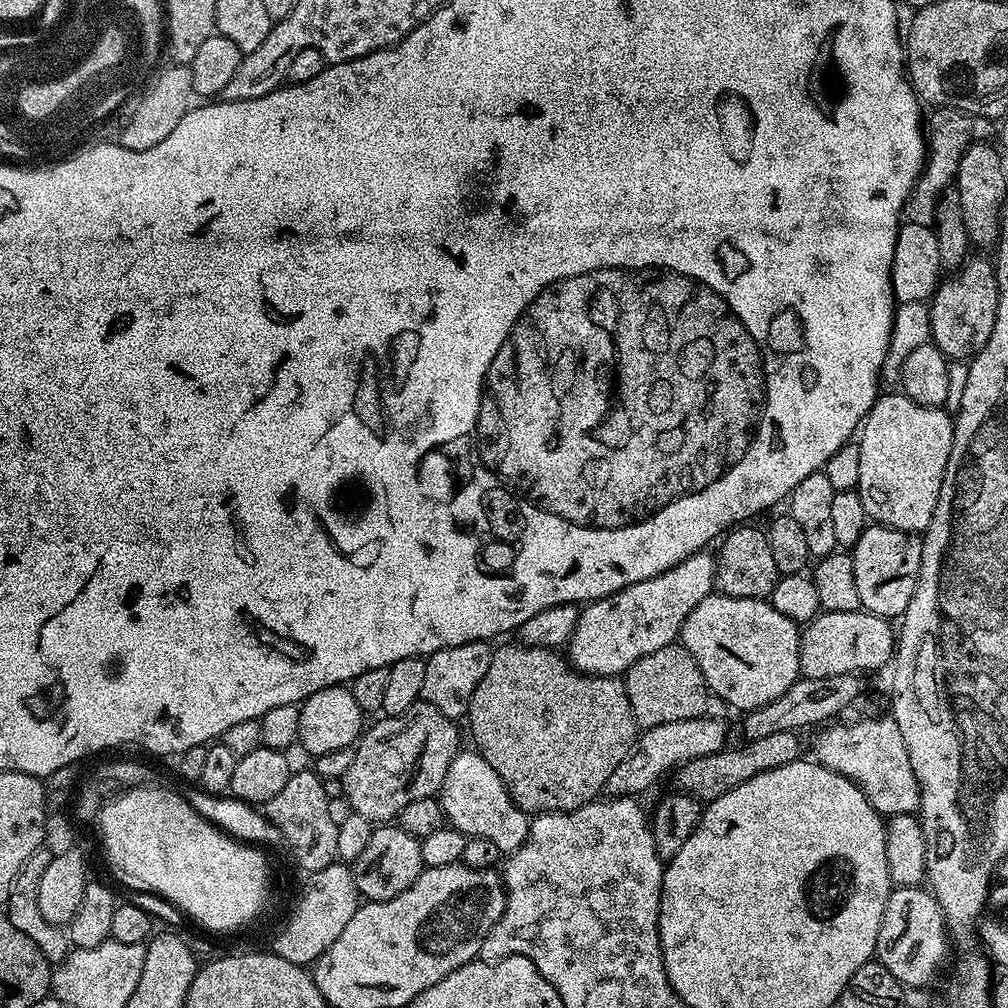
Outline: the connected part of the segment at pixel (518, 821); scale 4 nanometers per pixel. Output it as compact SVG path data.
M461 750L450 762L450 770L441 785L438 799L444 819L464 836L488 838L501 854L516 852L528 837L529 813L523 812L510 798L502 778L475 750Z

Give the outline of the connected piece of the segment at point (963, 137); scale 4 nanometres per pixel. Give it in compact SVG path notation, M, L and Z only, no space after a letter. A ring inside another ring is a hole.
M933 107L926 116L926 155L920 176L904 203L903 219L910 224L932 228L936 223L936 201L948 188L953 187L958 162L972 144L983 144L994 136L994 124L987 116L975 116L957 108Z

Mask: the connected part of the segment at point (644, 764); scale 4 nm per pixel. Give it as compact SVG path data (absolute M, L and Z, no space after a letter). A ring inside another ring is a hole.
M705 714L698 718L686 718L682 722L666 722L662 726L645 728L636 737L636 743L630 754L622 758L622 762L610 774L604 792L609 797L639 797L659 776L673 771L688 760L702 758L706 754L724 751L728 740L728 728L713 714ZM728 740L728 741L727 741Z

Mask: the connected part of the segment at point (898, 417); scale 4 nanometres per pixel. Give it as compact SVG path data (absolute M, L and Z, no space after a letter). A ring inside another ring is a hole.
M903 394L881 395L877 399L858 432L860 472L855 489L862 498L866 514L875 523L917 534L923 534L928 529L930 518L934 518L934 506L938 506L938 490L942 486L946 462L950 458L953 423L953 417L944 408L921 406Z

